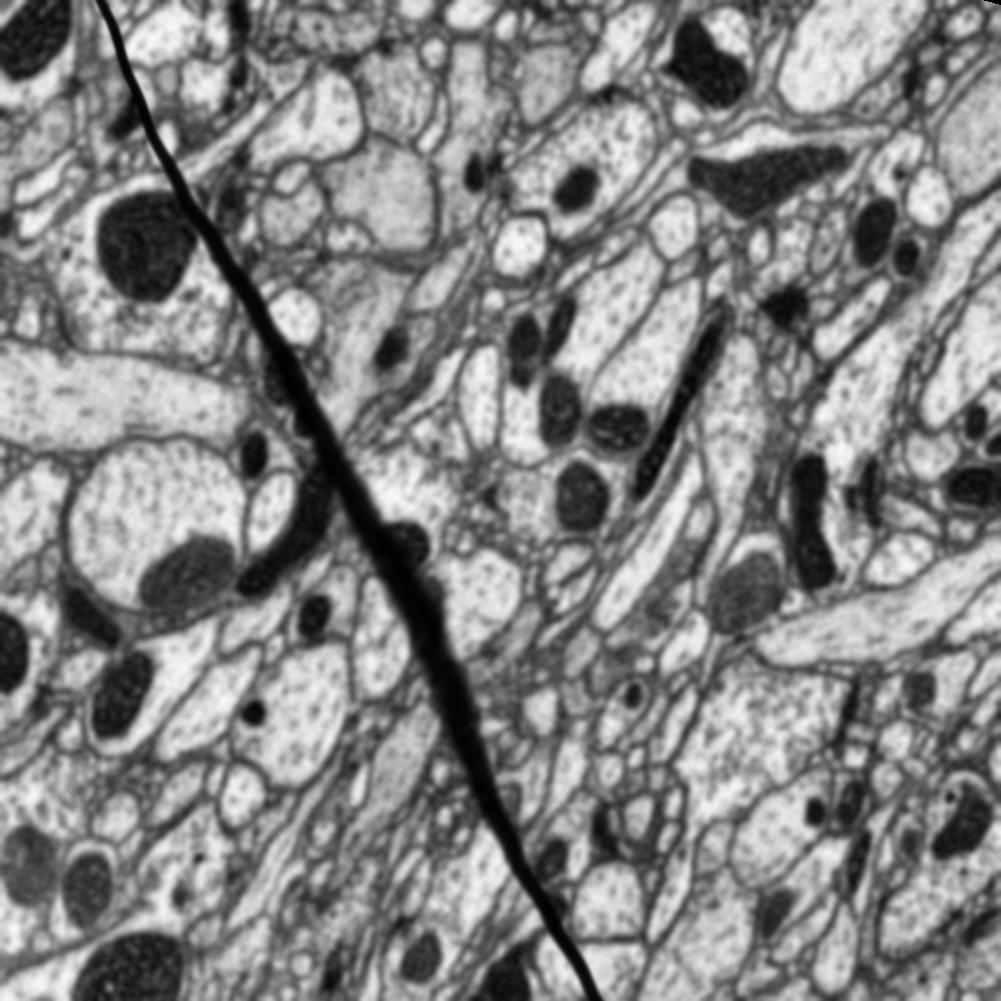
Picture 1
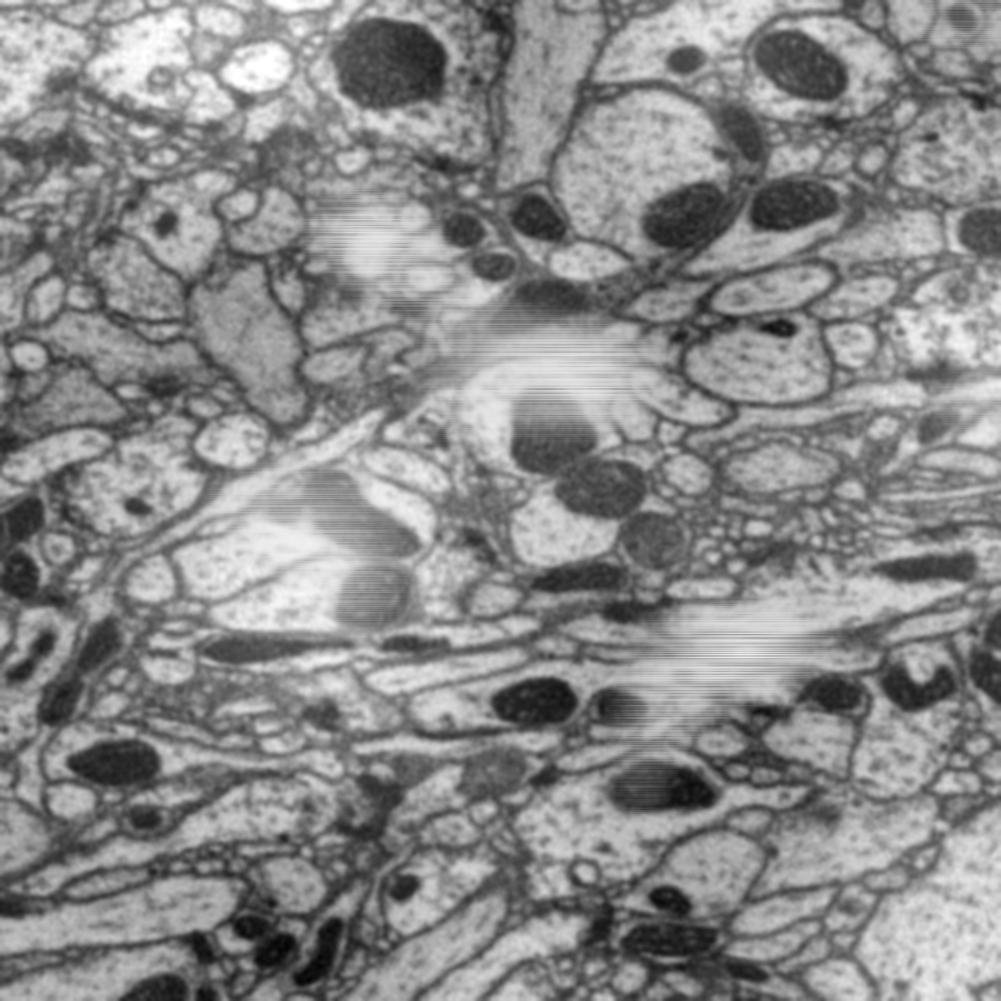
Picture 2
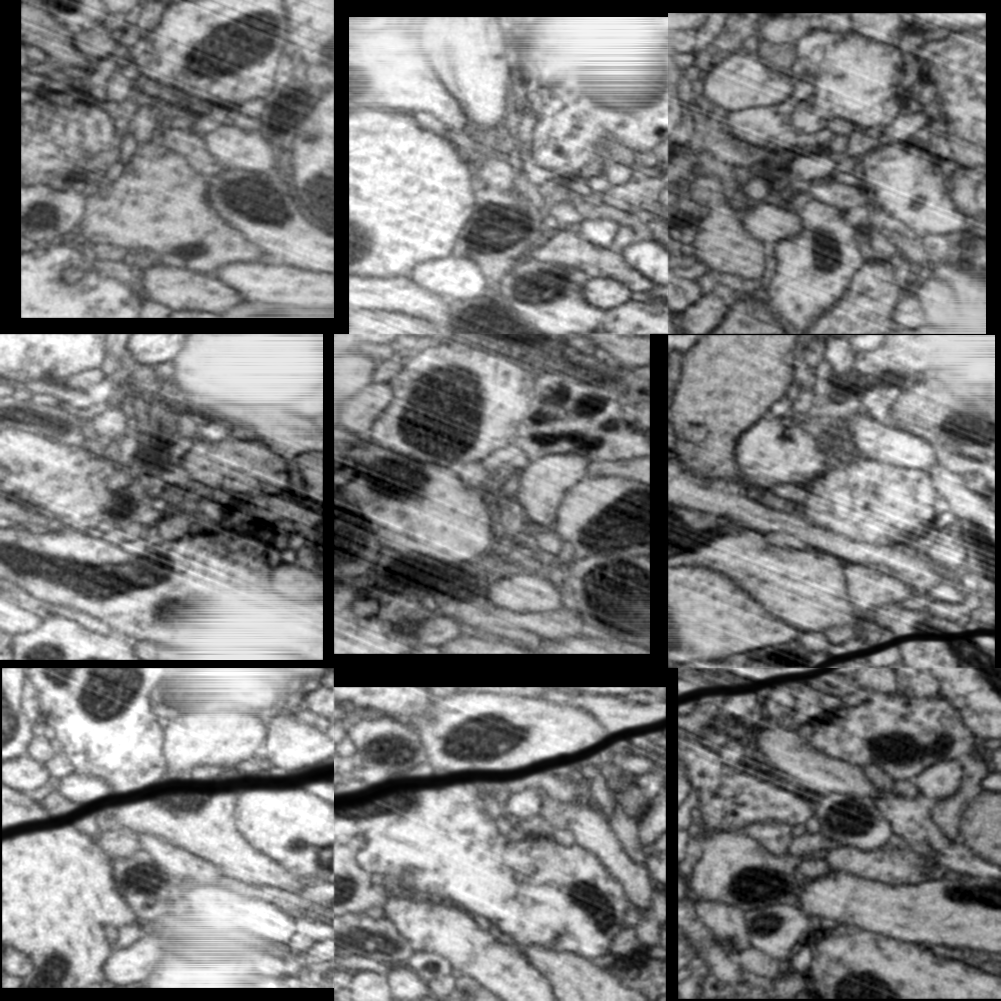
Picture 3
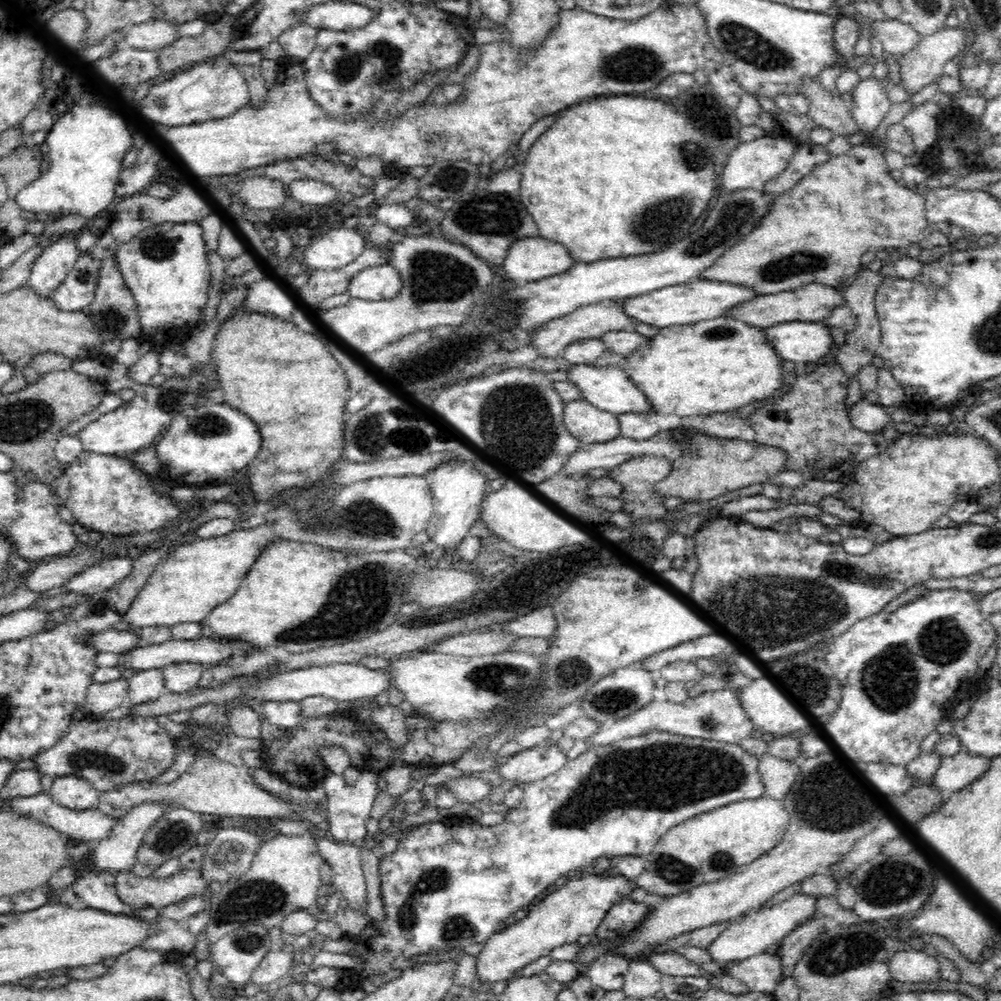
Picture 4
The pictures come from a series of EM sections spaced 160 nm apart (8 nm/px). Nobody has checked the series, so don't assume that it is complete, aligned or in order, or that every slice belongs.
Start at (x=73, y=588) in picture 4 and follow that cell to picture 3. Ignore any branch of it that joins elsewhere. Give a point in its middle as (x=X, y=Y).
(x=868, y=585)

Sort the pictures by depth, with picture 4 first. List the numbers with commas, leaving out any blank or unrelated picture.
4, 3, 2, 1

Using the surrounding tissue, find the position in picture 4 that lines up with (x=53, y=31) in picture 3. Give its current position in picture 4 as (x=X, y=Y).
(x=953, y=34)

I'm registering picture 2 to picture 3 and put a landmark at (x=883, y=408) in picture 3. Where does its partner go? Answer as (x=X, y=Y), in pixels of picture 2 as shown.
(x=112, y=396)

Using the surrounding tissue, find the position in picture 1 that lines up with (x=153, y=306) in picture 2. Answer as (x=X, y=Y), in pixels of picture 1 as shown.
(x=421, y=115)

